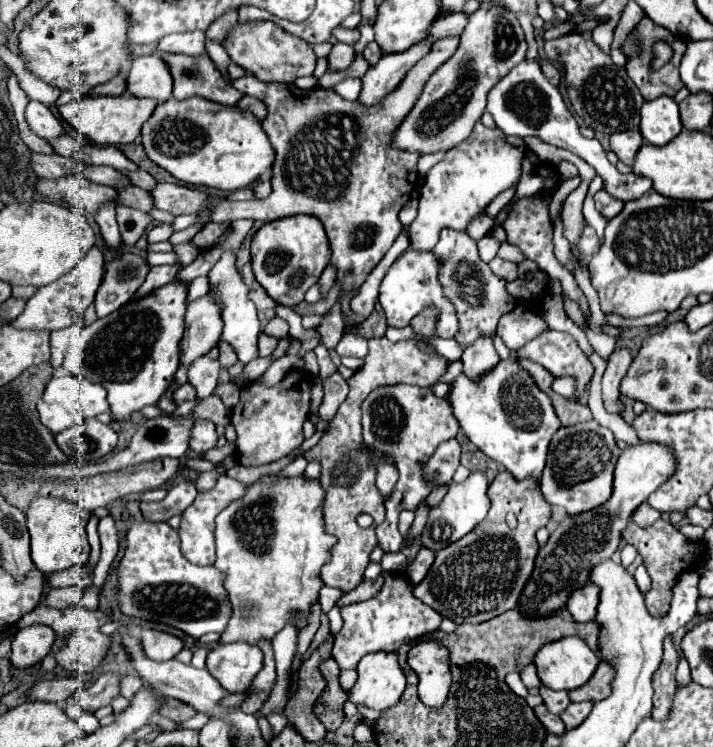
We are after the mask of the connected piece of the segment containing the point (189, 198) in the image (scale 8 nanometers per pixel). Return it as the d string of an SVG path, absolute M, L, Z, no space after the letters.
M156 183L150 191L156 209L168 211L172 215L184 213L200 213L200 207L206 201L206 193L198 189L190 189L178 183Z

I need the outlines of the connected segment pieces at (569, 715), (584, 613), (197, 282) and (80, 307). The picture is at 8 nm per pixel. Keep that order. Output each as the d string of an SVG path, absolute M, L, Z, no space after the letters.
M570 703L560 715L560 719L564 721L566 729L574 729L588 717L590 709L592 709L592 703Z
M594 583L574 591L568 599L568 611L572 613L574 621L578 621L578 623L594 621L596 607L598 607L598 587Z
M196 277L196 279L190 283L190 289L188 289L188 303L200 299L202 295L206 295L206 291L208 291L206 277Z
M92 247L88 251L88 255L70 271L66 273L62 279L38 289L28 301L24 311L12 321L14 327L18 329L64 329L68 325L72 325L84 311L86 307L94 301L96 289L102 281L102 267L104 267L104 249L102 247Z

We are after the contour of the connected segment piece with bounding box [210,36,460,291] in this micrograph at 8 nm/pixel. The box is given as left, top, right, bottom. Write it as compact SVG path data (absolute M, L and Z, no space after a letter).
M457 36L438 39L432 51L406 73L402 83L374 107L346 101L334 89L300 89L292 83L264 83L254 75L236 79L232 85L238 91L258 97L268 105L262 127L276 149L270 179L272 193L266 199L252 201L220 199L210 211L211 220L216 223L234 219L274 221L298 213L314 215L328 233L332 249L330 263L338 267L342 289L358 291L400 233L398 213L414 191L414 179L418 181L416 161L420 155L390 149L392 131L410 113L428 77L452 57L459 40Z

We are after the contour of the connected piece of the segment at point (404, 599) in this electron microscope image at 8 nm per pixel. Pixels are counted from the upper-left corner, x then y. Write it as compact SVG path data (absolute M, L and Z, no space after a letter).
M382 573L382 575L386 577L386 583L376 597L340 609L344 627L334 637L334 649L332 649L332 657L338 661L340 669L356 669L358 661L366 653L398 651L398 647L404 641L418 639L440 627L442 617L432 607L424 605L420 599L414 597L412 583L410 579L406 579L406 575L398 573Z

